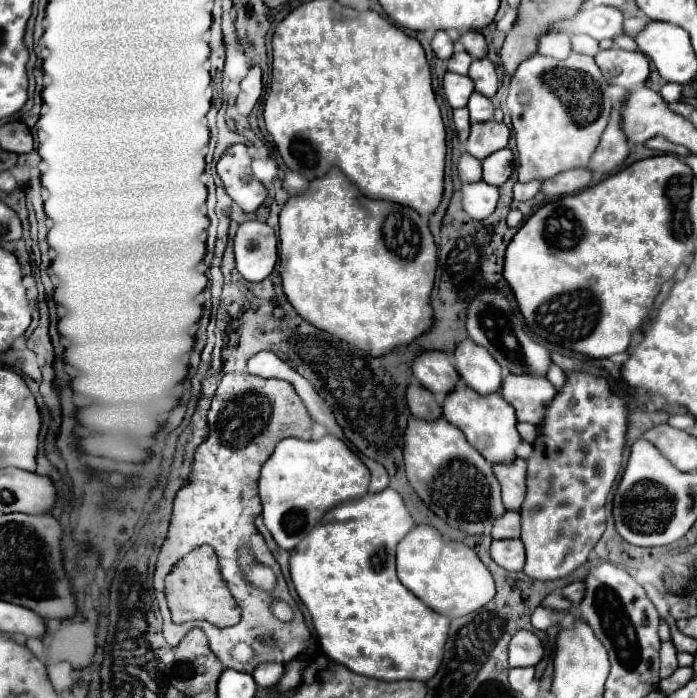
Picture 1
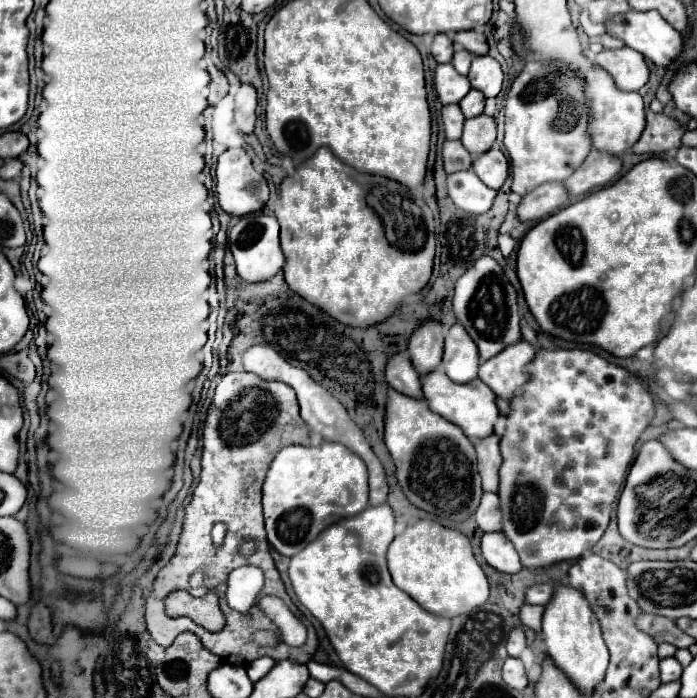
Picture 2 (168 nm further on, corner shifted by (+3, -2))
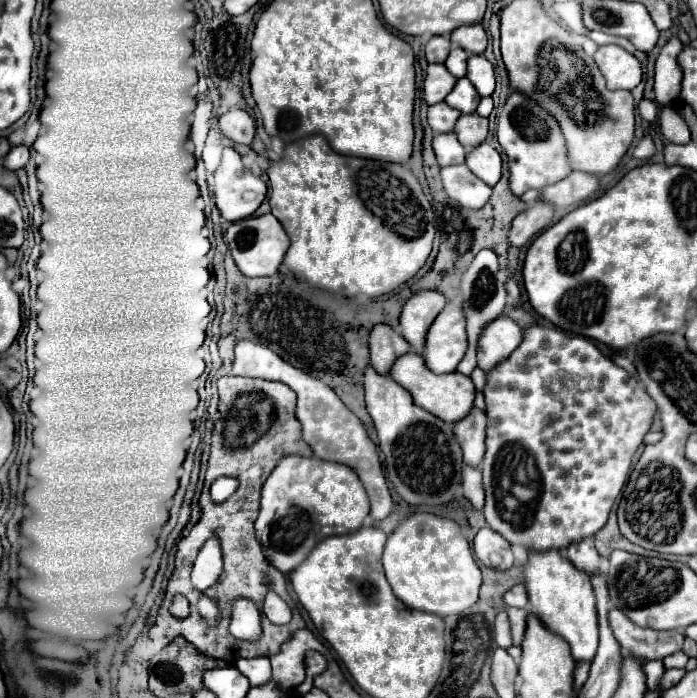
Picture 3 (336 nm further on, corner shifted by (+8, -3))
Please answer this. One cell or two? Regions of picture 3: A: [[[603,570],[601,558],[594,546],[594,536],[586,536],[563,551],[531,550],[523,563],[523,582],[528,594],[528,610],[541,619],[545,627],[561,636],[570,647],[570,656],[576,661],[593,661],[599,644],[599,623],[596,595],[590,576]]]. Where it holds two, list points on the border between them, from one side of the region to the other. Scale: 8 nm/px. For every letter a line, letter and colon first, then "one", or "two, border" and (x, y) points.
A: two, border (562, 551), (575, 566), (590, 575)

